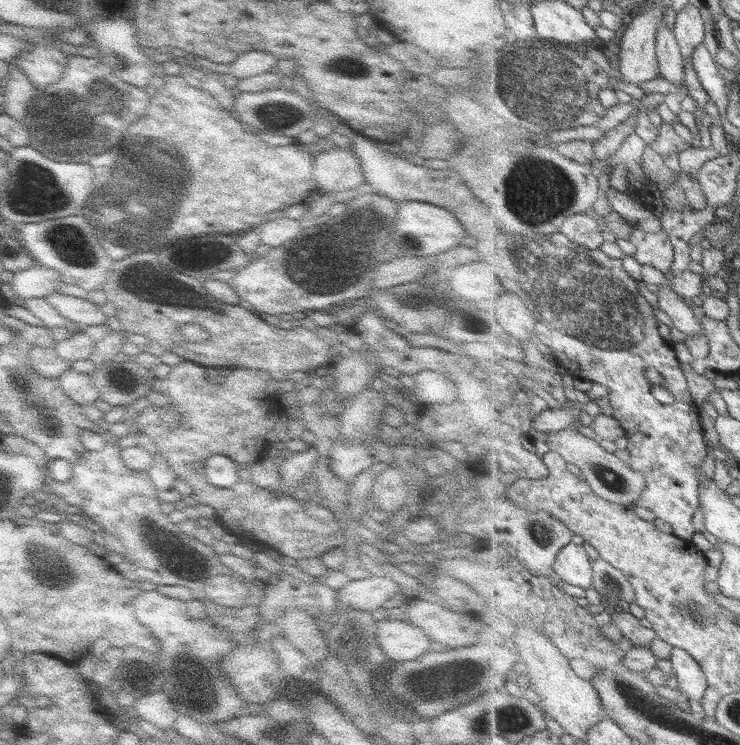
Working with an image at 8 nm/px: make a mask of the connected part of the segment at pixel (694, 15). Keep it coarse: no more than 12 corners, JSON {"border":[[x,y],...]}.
{"border":[[688,4],[677,16],[675,36],[686,63],[705,45],[707,24]]}

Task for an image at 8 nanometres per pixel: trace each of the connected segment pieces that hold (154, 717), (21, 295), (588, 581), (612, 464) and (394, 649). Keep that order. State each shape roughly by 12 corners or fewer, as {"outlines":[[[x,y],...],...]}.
{"outlines":[[[166,692],[135,702],[138,718],[158,728],[175,726],[176,706]],[[33,265],[10,280],[17,301],[49,297],[58,270]],[[571,542],[554,570],[584,590],[594,586],[594,561]],[[589,431],[552,432],[597,496],[628,507],[647,477]],[[402,620],[376,627],[388,658],[404,662],[426,654],[422,628]]]}

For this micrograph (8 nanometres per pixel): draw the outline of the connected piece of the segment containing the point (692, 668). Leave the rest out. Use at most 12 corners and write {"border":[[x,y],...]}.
{"border":[[674,648],[670,663],[683,698],[702,703],[709,682],[700,662]]}

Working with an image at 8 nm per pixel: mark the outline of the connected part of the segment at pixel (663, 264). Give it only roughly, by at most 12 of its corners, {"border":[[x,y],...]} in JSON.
{"border":[[635,229],[628,239],[642,266],[665,274],[677,253],[666,229]]}

